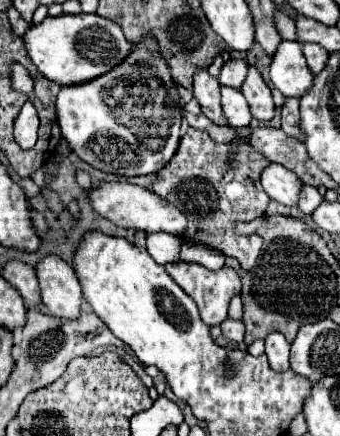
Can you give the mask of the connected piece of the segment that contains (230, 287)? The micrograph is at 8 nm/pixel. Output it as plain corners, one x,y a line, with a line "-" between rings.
170,263
170,265
164,265
166,273
196,301
198,309
200,309
200,317
206,325
220,325
222,321
226,321
228,317
228,303
234,295
240,295
240,289
242,289
242,283
240,283
240,277
234,269
230,267
222,267
218,271
212,271
212,269
206,269
204,265
198,265
198,263

